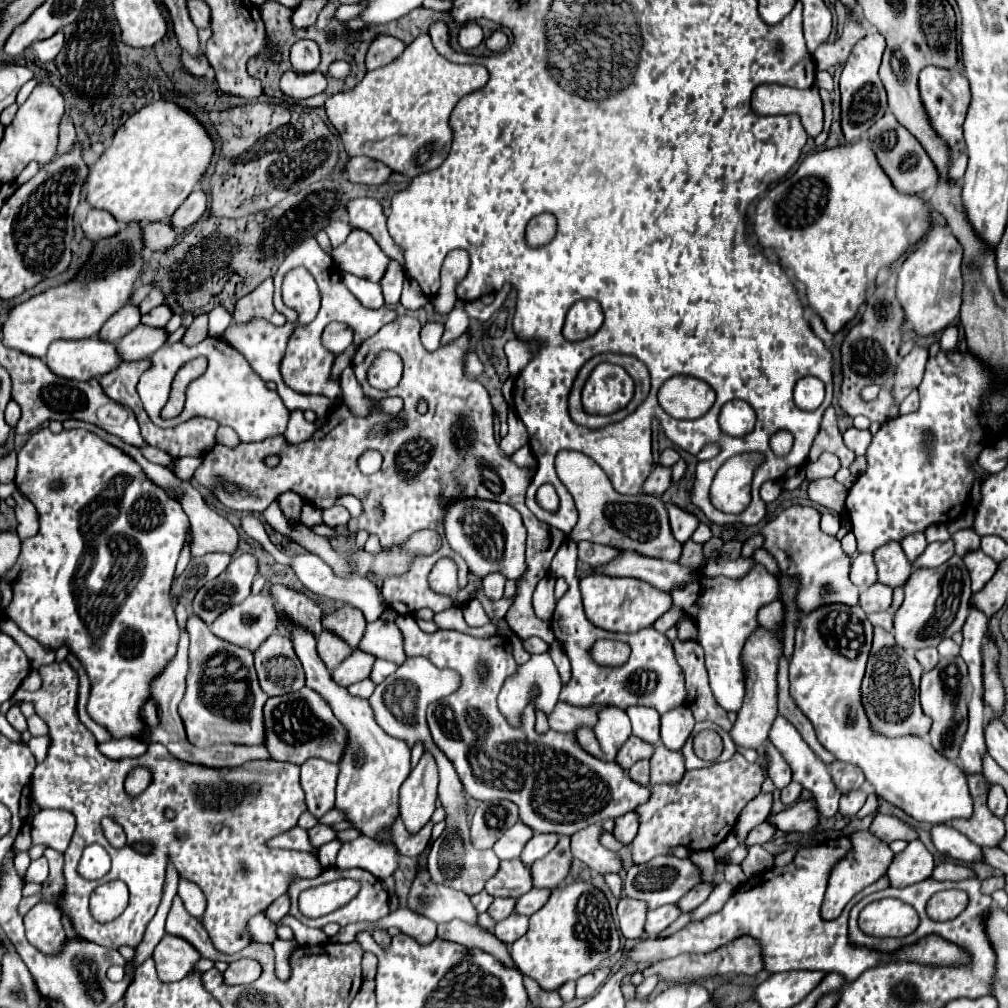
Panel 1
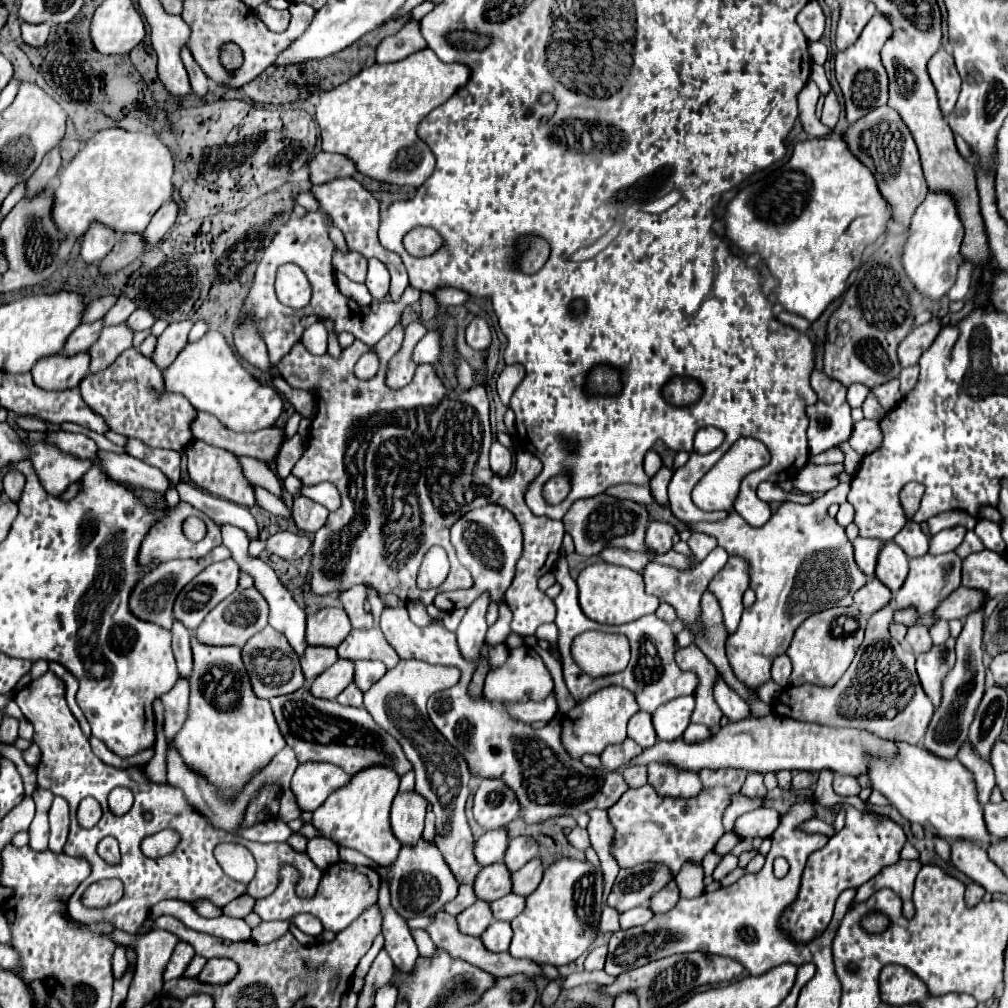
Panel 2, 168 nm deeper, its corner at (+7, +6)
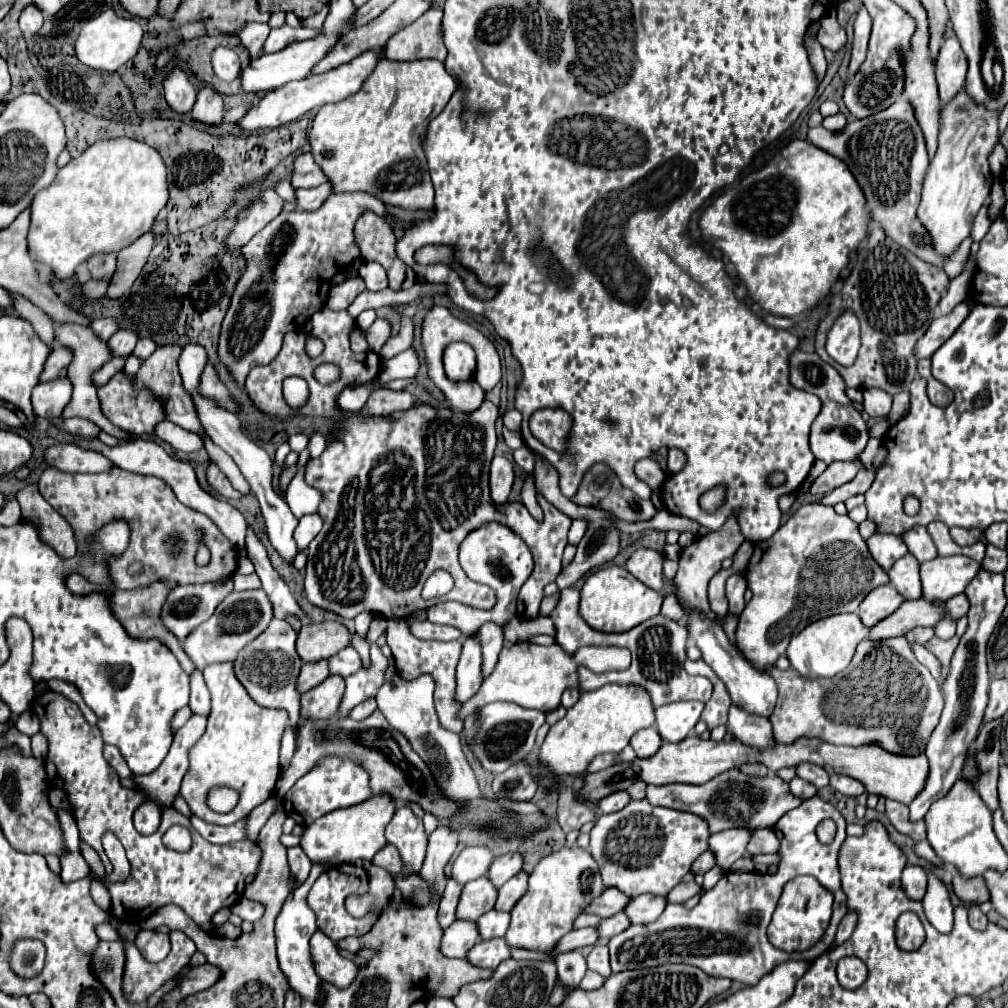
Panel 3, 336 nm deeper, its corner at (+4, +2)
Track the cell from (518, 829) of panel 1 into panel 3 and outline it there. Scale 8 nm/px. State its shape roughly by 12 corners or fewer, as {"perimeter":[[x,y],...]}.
{"perimeter":[[467,847],[453,863],[453,879],[469,883],[483,877],[493,851]]}

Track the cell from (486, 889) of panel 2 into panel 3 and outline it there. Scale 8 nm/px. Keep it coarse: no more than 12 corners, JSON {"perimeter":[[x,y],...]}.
{"perimeter":[[489,877],[463,887],[459,919],[477,921],[497,901]]}

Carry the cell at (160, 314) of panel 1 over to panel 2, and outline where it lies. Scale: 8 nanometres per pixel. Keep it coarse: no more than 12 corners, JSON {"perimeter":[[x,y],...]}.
{"perimeter":[[136,309],[128,317],[128,327],[146,331],[154,325],[154,317],[146,309]]}

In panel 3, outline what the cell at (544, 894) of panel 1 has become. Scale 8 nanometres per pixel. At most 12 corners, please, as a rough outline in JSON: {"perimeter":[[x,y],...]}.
{"perimeter":[[491,909],[477,919],[481,939],[503,937],[511,913]]}

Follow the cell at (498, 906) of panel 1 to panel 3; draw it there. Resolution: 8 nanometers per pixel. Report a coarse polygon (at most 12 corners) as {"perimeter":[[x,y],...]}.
{"perimeter":[[455,921],[443,931],[447,957],[465,957],[479,941],[473,921]]}

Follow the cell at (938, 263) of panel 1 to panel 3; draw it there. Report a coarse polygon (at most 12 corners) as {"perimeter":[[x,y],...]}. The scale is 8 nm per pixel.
{"perimeter":[[941,105],[917,217],[945,263],[989,197],[997,117]]}

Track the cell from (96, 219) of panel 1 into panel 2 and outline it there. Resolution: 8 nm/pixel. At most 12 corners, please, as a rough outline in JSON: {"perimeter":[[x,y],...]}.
{"perimeter":[[92,225],[80,257],[96,265],[112,251],[116,233]]}

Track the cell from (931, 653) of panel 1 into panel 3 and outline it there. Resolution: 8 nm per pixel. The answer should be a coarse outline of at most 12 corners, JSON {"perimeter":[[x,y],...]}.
{"perimeter":[[919,627],[905,637],[909,643],[925,643],[933,637],[931,627]]}

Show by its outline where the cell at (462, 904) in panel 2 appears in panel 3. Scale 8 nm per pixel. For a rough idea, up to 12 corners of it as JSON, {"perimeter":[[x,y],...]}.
{"perimeter":[[447,881],[439,903],[439,925],[447,929],[457,919],[463,885]]}

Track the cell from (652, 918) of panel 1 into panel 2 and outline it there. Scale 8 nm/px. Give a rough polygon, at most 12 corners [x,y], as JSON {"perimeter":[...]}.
{"perimeter":[[648,907],[620,913],[620,929],[644,925],[652,919]]}

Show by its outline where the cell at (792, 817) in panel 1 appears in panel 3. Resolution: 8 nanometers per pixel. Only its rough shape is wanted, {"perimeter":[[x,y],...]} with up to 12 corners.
{"perimeter":[[749,827],[719,831],[709,849],[717,865],[729,871],[745,855]]}

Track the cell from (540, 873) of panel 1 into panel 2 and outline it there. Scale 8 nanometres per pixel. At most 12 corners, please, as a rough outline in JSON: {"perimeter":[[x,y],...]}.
{"perimeter":[[540,859],[512,873],[512,893],[530,895],[542,881]]}

